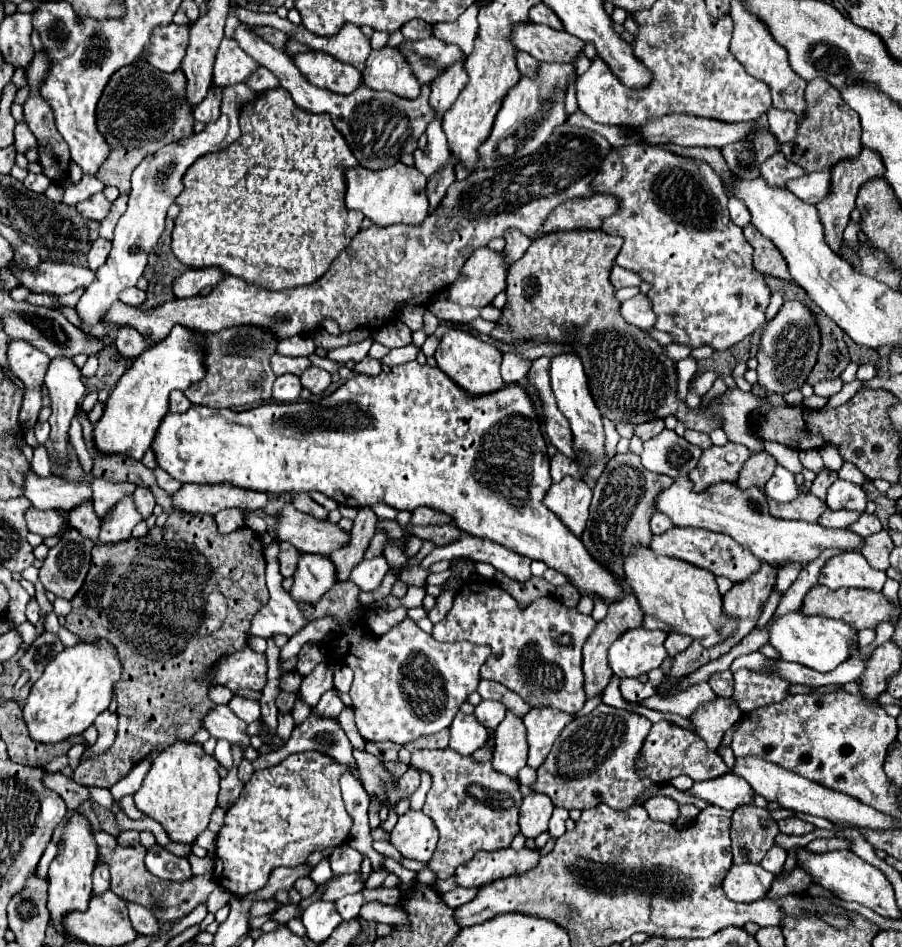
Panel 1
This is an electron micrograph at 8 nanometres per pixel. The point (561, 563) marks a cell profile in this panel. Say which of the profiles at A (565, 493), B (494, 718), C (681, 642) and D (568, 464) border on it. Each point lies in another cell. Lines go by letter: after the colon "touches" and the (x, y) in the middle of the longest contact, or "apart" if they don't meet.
A: touches (556, 515)
B: apart
C: apart
D: touches (549, 471)

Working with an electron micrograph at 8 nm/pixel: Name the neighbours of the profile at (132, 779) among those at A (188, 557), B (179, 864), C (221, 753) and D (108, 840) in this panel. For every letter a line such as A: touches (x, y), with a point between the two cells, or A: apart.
A: touches (127, 774)
B: apart
C: apart
D: apart

